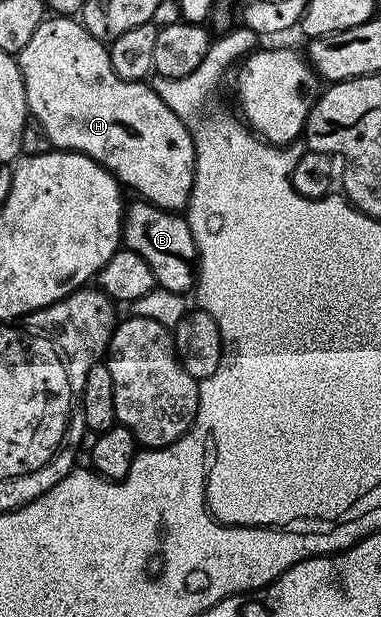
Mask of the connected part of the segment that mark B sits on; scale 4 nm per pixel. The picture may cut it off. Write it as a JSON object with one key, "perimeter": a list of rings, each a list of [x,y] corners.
{"perimeter":[[[142,199],[136,200],[136,202],[136,205],[128,204],[125,209],[121,234],[122,244],[126,248],[137,251],[137,255],[141,255],[141,259],[145,259],[145,263],[149,263],[149,267],[153,267],[153,275],[158,288],[168,289],[182,295],[189,294],[190,289],[192,292],[196,288],[199,276],[199,248],[193,239],[193,231],[189,227],[186,216],[169,209],[162,209]]]}

